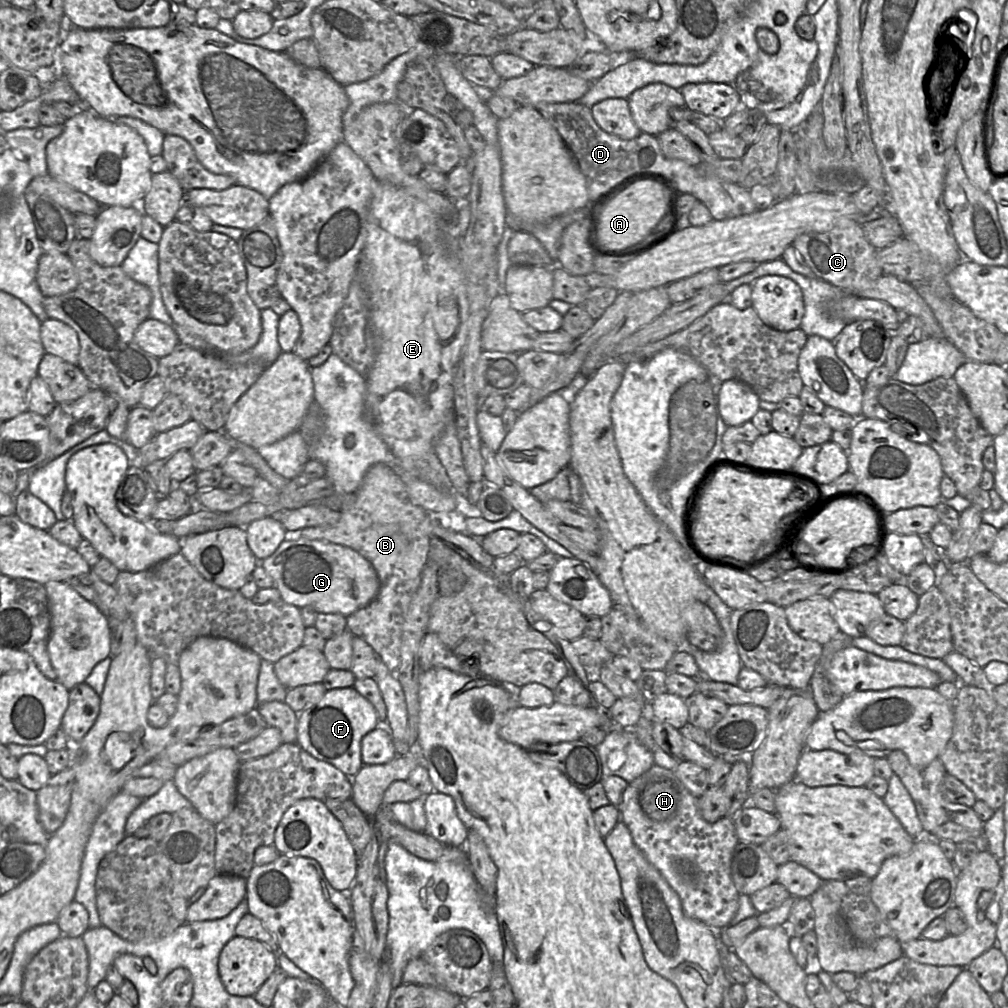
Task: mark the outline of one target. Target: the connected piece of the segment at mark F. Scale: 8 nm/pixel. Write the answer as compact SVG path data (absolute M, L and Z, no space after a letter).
M352 687L327 690L323 697L299 713L297 742L315 758L337 767L348 777L353 778L363 767L361 741L363 737L380 725L374 706Z

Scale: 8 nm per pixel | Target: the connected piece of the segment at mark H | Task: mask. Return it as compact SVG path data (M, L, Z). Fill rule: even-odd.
M657 764L628 784L617 808L635 845L678 894L684 914L715 931L728 927L738 910L740 896L732 880L730 867L734 848L739 843L734 820L724 816L716 822L707 822L700 814L698 798L686 789L673 770Z

